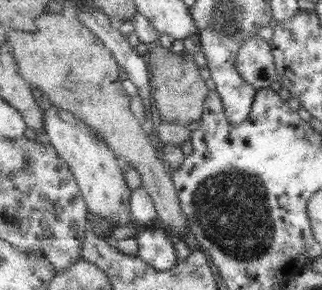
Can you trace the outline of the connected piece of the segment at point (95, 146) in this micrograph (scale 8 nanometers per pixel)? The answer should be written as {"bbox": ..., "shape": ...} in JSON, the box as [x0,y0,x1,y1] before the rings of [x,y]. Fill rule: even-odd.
{"bbox":[43,105,141,229],"shape":[[[54,105],[43,112],[45,115],[45,140],[56,149],[56,152],[63,157],[66,164],[71,168],[83,192],[90,213],[108,218],[116,229],[130,223],[130,221],[141,227],[131,212],[133,190],[129,188],[124,177],[121,168],[122,161],[108,147],[106,141],[72,112]]]}

